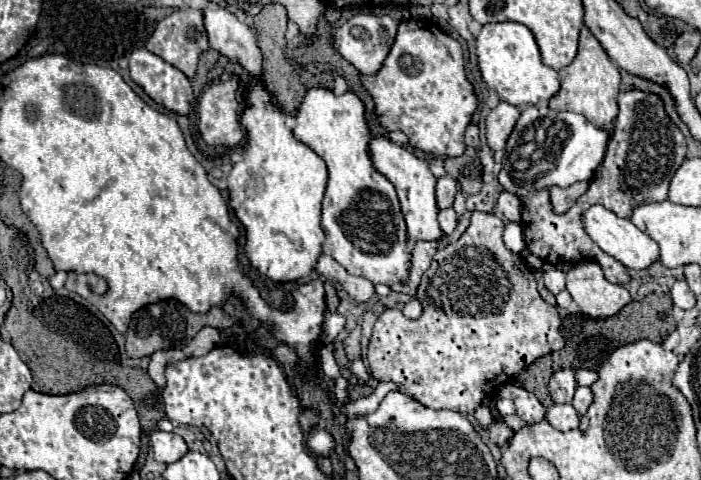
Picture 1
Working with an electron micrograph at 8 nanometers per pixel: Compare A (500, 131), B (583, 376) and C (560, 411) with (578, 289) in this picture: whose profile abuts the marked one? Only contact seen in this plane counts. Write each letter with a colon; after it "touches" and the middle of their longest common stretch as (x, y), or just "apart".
A: apart
B: apart
C: apart

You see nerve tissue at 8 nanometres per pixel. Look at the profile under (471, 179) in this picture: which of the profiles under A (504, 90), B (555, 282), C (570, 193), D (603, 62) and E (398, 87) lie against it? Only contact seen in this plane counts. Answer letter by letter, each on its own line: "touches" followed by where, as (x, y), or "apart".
A: apart
B: apart
C: apart
D: apart
E: touches (455, 156)

